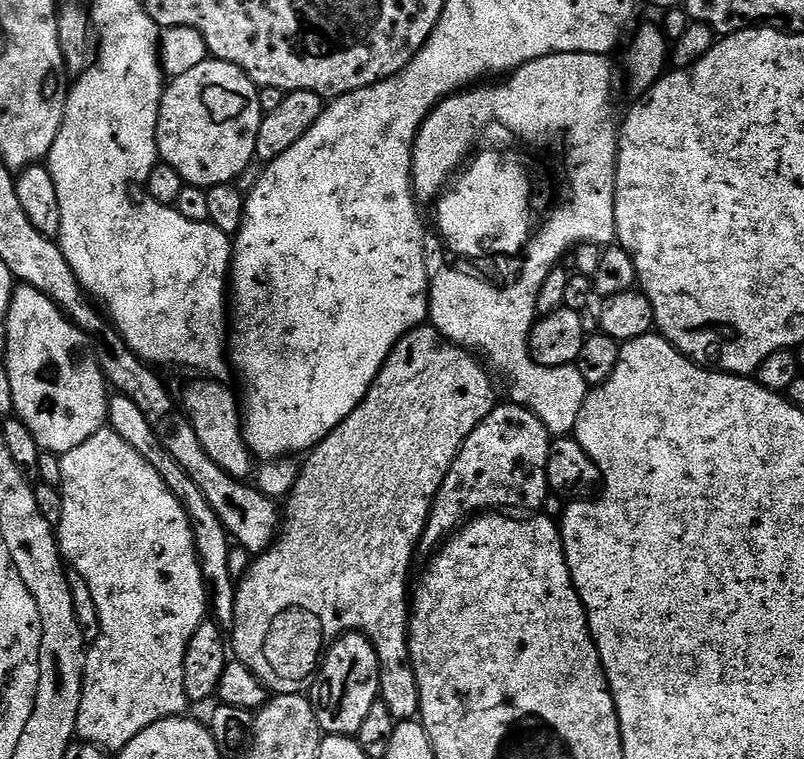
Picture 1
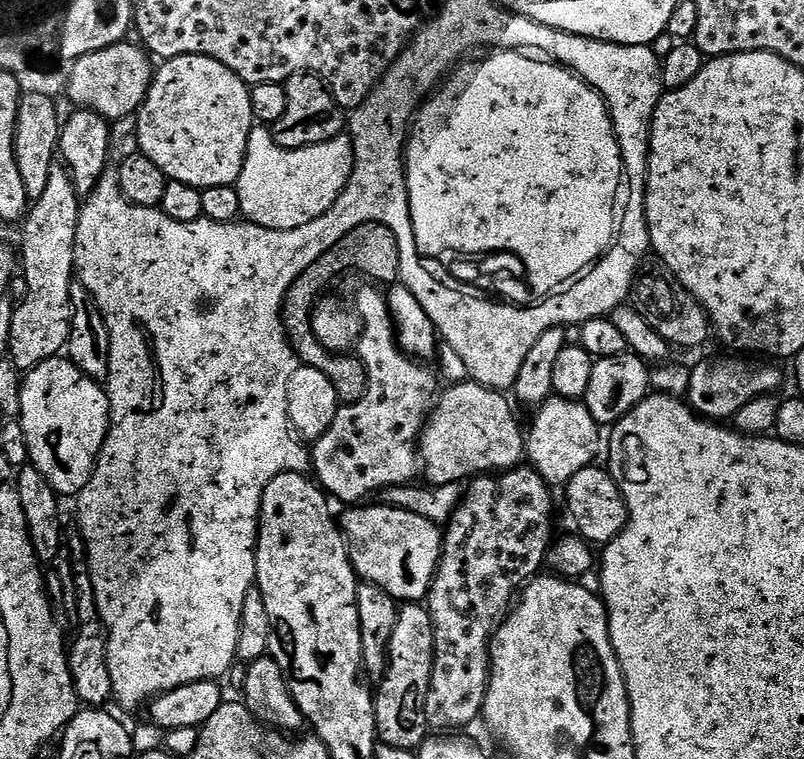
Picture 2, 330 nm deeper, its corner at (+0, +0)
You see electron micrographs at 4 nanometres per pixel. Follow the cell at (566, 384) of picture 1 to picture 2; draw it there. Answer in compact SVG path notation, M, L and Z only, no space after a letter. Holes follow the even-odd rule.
M557 396L549 397L549 400L544 405L541 405L541 408L539 409L539 412L536 414L538 415L535 420L534 424L531 428L531 430L528 430L527 436L526 436L526 458L529 462L529 465L535 469L537 473L539 473L541 479L545 481L546 484L550 486L563 486L567 484L568 480L574 476L579 470L582 470L584 468L589 467L595 460L593 460L598 452L598 444L602 442L602 436L600 440L600 426L598 423L596 423L596 420L593 418L593 416L590 414L589 410L585 405L583 404L583 401L577 401L577 400L568 400L568 399L562 399Z

